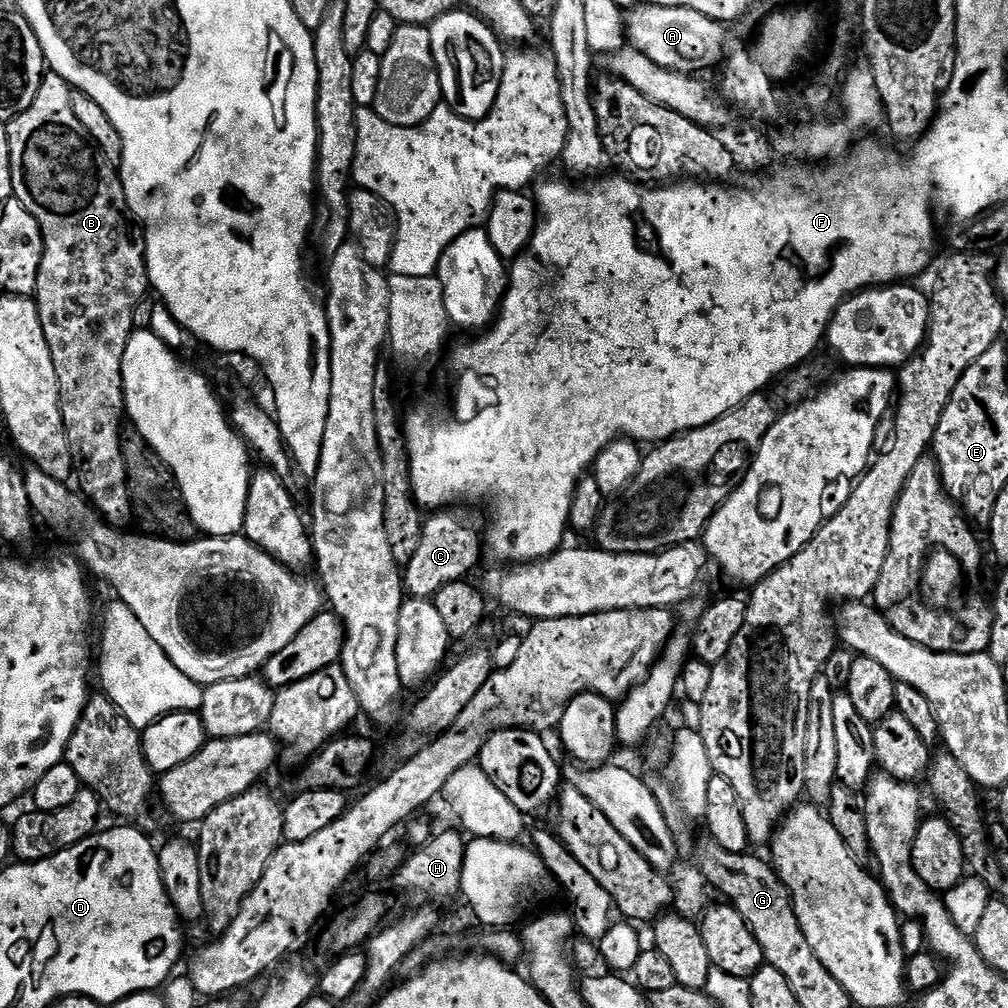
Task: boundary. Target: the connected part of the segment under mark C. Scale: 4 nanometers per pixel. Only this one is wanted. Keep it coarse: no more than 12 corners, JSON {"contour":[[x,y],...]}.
{"contour":[[468,512],[424,521],[404,590],[426,600],[471,577],[482,532]]}

